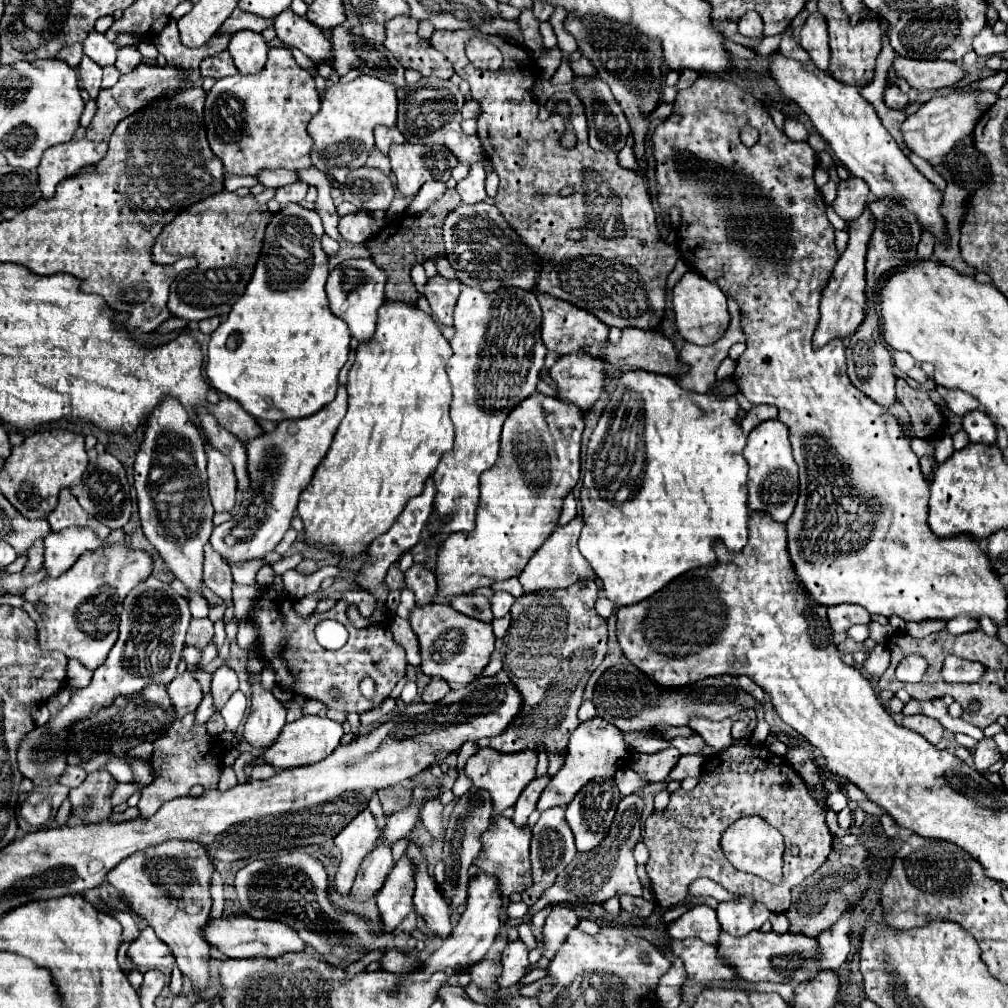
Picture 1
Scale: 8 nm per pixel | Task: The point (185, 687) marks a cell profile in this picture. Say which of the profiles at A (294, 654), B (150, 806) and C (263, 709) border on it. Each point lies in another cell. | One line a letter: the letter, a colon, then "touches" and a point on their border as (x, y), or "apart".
A: apart
B: touches (185, 715)
C: apart

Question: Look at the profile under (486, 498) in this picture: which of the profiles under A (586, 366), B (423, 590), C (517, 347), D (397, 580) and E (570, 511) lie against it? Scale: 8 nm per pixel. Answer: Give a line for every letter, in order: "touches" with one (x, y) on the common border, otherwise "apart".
A: touches (571, 404)
B: touches (436, 581)
C: touches (488, 468)
D: apart
E: touches (562, 507)

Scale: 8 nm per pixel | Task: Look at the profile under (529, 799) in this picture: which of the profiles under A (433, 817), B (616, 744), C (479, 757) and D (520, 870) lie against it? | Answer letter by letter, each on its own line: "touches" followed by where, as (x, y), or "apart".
A: apart
B: touches (542, 792)
C: touches (522, 791)
D: touches (516, 824)

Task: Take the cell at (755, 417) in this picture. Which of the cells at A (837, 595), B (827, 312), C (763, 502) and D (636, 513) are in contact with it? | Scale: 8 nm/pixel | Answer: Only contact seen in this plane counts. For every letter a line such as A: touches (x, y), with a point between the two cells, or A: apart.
A: touches (770, 405)
B: apart
C: touches (761, 423)
D: touches (741, 427)

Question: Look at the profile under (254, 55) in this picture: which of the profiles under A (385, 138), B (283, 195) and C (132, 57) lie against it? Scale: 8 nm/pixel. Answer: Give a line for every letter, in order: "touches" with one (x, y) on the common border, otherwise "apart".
A: apart
B: apart
C: apart

